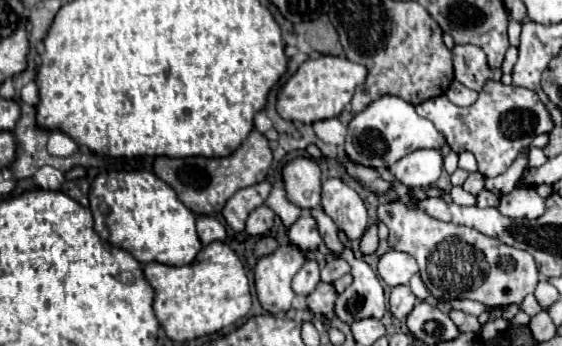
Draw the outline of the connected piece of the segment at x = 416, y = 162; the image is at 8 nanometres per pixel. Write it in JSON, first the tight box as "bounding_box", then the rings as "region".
{"bounding_box":[389,149,443,189],"region":[[[419,149],[393,163],[389,171],[399,183],[411,189],[427,189],[439,179],[443,171],[443,157],[437,149]]]}

